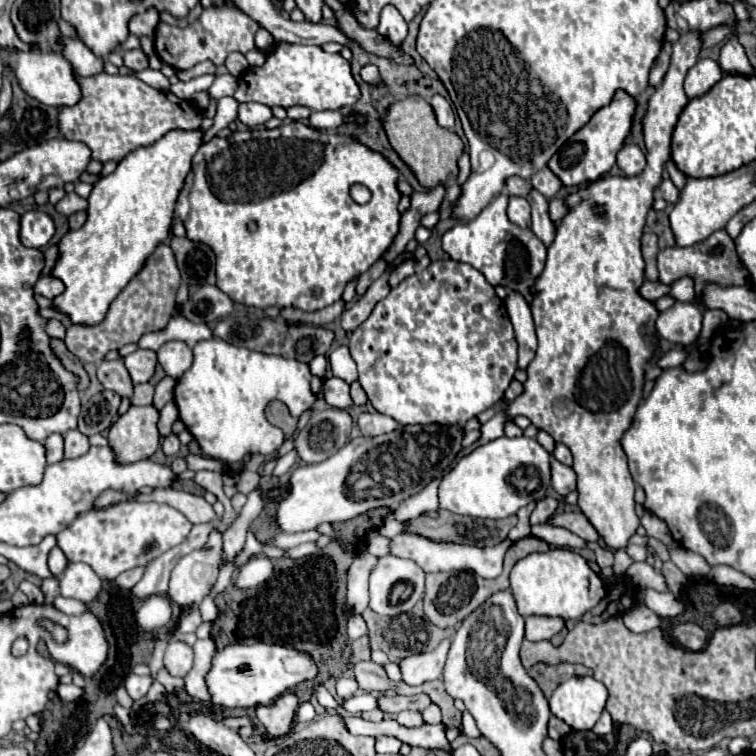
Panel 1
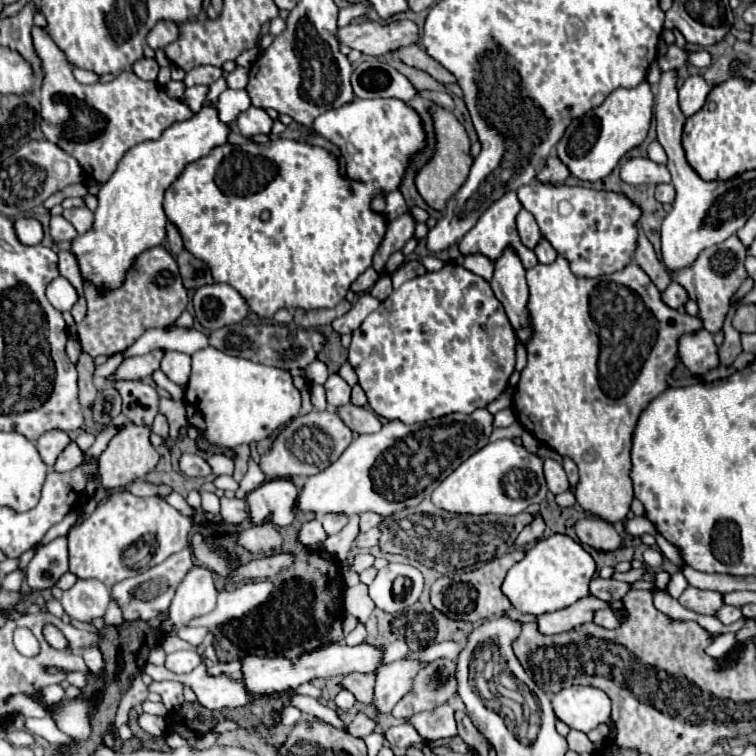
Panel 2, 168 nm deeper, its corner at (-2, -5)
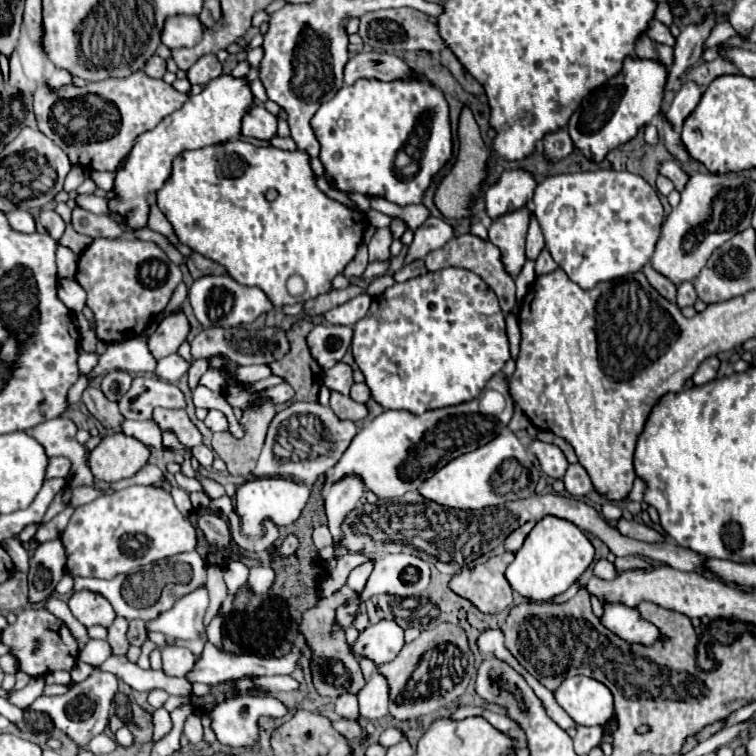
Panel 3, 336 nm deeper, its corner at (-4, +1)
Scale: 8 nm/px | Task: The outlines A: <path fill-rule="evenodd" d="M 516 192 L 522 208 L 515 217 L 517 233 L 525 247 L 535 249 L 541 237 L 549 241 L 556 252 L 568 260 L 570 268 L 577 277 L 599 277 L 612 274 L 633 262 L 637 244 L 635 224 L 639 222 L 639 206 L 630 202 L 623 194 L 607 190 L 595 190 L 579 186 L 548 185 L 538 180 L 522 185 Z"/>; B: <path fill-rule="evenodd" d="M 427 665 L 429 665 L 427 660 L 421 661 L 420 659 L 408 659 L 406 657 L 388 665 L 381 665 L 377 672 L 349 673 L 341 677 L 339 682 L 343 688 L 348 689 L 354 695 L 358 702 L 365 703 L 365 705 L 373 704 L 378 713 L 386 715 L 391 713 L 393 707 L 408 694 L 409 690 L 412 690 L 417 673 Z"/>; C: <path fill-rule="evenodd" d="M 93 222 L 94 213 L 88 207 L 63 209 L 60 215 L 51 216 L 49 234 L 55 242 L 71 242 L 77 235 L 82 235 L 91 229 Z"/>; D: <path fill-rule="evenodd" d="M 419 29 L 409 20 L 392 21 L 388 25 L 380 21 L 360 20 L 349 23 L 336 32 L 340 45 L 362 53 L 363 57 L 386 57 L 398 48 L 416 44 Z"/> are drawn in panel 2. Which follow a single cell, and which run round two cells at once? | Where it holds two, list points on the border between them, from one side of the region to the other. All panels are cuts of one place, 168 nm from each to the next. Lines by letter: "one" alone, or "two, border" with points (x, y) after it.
A: two, border (523, 209), (525, 208), (535, 219), (541, 236)
B: two, border (375, 672), (374, 688), (373, 703)
C: two, border (60, 214), (73, 226), (78, 234)
D: one

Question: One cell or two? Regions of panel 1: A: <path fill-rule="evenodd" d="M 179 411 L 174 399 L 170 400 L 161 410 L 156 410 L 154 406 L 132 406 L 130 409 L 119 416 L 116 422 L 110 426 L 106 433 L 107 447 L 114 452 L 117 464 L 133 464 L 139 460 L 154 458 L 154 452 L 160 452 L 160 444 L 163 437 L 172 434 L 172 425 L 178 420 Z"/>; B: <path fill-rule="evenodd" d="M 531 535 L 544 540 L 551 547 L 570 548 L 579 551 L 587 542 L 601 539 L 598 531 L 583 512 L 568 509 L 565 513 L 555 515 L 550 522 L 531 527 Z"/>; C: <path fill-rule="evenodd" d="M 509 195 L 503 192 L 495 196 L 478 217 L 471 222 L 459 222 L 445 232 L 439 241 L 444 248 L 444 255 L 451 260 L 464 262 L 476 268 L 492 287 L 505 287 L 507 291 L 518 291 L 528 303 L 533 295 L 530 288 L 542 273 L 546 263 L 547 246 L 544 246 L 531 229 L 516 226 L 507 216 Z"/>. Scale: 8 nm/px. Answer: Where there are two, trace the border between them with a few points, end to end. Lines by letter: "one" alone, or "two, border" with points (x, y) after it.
A: two, border (159, 411), (156, 426), (157, 432), (162, 437)
B: two, border (550, 522), (569, 529), (587, 541)
C: one

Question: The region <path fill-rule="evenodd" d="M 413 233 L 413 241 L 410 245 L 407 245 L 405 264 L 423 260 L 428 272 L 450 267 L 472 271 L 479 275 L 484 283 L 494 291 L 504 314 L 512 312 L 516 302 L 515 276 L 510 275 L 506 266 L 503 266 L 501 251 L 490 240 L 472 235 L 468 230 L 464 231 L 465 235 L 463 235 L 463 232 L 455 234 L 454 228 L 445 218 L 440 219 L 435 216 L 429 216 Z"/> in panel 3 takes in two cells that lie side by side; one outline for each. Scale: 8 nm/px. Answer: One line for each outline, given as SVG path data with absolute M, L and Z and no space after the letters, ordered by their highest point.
M429 216L413 233L413 241L410 245L407 245L405 264L424 260L429 252L440 249L452 237L455 237L454 228L447 220L435 216Z
M468 230L464 231L464 233L465 235L463 235L463 232L455 234L455 237L452 237L446 245L429 252L423 260L426 270L435 272L440 269L457 267L472 271L479 275L484 280L484 283L494 291L504 314L512 312L516 302L515 276L510 275L506 270L506 266L503 266L501 251L487 238L481 239L481 237L472 235Z

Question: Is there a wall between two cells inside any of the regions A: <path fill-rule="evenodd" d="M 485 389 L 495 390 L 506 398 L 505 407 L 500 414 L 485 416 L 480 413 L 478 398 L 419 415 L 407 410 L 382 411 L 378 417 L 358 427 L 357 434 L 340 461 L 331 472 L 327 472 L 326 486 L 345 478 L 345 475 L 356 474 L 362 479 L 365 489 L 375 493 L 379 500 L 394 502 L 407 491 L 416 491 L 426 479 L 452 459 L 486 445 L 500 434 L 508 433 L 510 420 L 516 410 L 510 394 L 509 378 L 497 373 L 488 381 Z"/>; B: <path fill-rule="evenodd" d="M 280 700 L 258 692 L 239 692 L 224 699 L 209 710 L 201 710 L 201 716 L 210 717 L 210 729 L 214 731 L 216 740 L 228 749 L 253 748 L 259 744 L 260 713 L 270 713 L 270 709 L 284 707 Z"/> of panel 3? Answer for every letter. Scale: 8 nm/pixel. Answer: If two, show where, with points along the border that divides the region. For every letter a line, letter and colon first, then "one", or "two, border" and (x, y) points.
A: one
B: one

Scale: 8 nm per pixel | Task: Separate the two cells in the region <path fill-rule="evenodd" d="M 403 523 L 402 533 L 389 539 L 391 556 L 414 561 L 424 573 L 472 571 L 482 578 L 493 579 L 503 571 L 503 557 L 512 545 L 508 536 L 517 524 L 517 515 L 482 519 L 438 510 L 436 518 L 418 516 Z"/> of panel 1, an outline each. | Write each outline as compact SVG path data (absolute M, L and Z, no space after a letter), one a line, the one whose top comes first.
M438 510L438 516L436 516L436 518L418 516L411 520L405 520L403 523L404 529L402 533L404 534L425 536L426 539L435 542L456 543L461 545L468 543L468 545L471 546L493 547L501 544L503 540L508 539L510 530L517 524L517 515L502 519L482 519L456 514L448 510Z
M400 533L389 539L389 553L391 556L414 561L424 570L424 573L472 571L482 578L493 579L500 576L503 571L503 557L506 549L511 545L512 541L509 539L493 547L479 547L468 545L468 543L461 545L435 542L426 539L425 536Z

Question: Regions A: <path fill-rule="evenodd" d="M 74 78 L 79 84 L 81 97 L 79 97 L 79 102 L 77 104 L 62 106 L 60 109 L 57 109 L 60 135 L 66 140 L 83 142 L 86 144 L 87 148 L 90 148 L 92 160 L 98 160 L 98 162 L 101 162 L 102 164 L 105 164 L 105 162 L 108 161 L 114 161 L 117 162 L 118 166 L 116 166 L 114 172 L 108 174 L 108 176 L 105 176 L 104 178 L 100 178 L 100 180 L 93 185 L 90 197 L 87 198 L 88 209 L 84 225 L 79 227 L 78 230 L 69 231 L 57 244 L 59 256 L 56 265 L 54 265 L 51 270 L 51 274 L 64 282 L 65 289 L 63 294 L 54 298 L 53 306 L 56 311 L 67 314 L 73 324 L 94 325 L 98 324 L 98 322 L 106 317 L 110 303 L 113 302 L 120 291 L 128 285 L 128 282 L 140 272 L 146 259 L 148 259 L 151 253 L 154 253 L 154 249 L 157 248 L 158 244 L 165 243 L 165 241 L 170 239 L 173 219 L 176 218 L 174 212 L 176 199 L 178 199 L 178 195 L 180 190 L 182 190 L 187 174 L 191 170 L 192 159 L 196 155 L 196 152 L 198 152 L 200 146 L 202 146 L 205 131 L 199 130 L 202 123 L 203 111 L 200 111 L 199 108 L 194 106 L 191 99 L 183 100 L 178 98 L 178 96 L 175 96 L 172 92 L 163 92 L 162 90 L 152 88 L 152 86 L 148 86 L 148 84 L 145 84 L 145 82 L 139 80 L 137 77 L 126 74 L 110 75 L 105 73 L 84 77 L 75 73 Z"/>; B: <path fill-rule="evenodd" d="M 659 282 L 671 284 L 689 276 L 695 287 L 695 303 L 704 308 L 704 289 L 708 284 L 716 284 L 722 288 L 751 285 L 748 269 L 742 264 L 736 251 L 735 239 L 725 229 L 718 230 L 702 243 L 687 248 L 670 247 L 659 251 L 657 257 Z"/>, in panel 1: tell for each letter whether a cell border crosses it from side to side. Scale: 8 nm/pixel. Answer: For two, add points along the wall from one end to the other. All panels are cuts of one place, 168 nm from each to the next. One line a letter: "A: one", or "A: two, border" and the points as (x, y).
A: two, border (198, 129), (170, 129), (152, 143), (129, 151), (117, 162)
B: one

